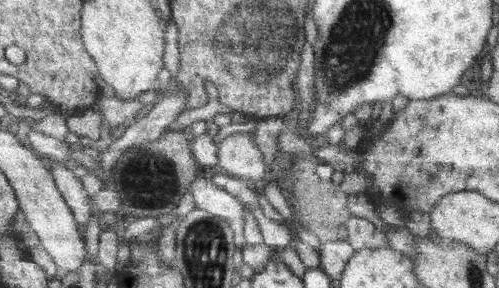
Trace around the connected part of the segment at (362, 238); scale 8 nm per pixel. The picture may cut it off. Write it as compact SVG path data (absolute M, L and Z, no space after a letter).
M349 217L344 226L347 230L347 242L353 251L361 248L387 247L386 236L374 224L364 218Z

